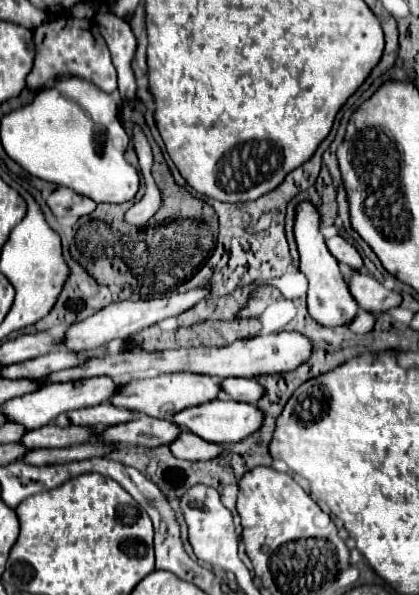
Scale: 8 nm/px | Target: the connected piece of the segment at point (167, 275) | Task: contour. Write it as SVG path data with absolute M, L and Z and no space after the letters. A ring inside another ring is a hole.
M155 148L153 176L157 186L163 184L163 206L159 210L161 222L159 218L151 218L149 226L133 228L123 220L133 202L121 206L97 204L91 214L79 218L73 226L75 242L71 254L95 280L99 280L99 284L131 288L143 298L169 296L171 288L173 294L203 288L203 284L211 284L211 256L217 246L217 214L209 204L193 198L185 188L175 184L159 148ZM181 200L185 206L181 206Z

